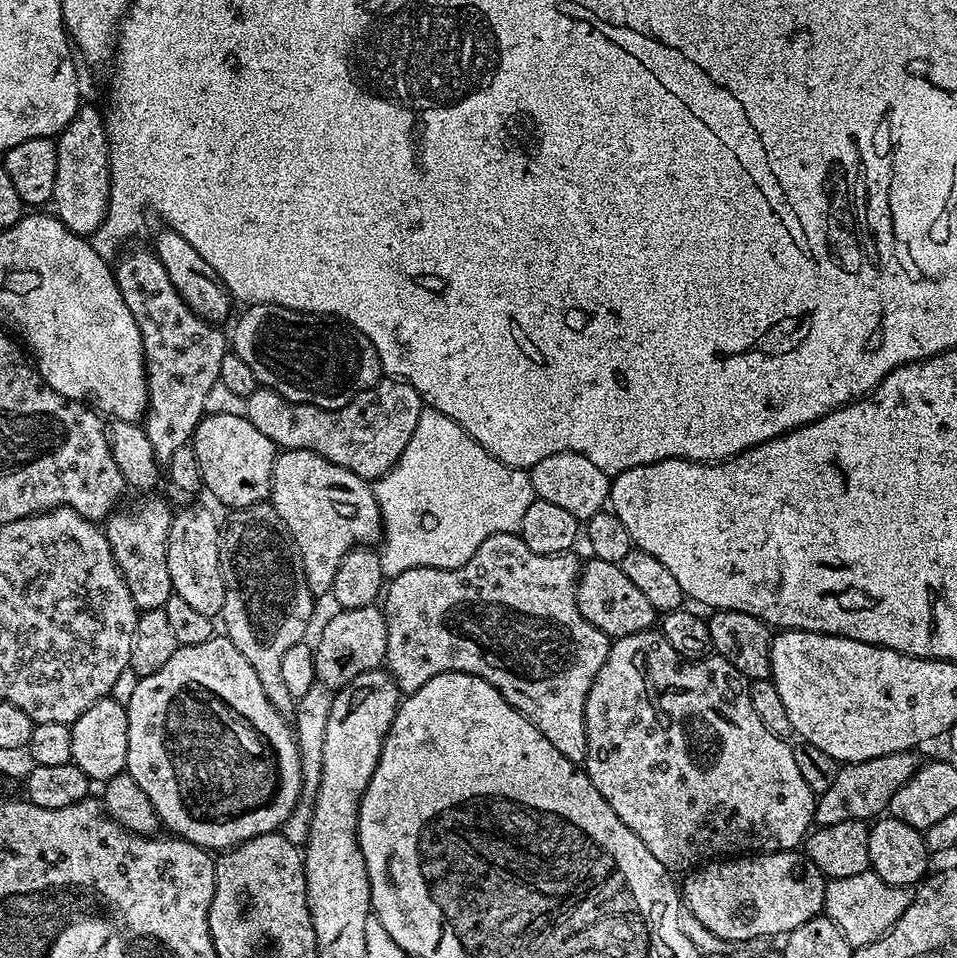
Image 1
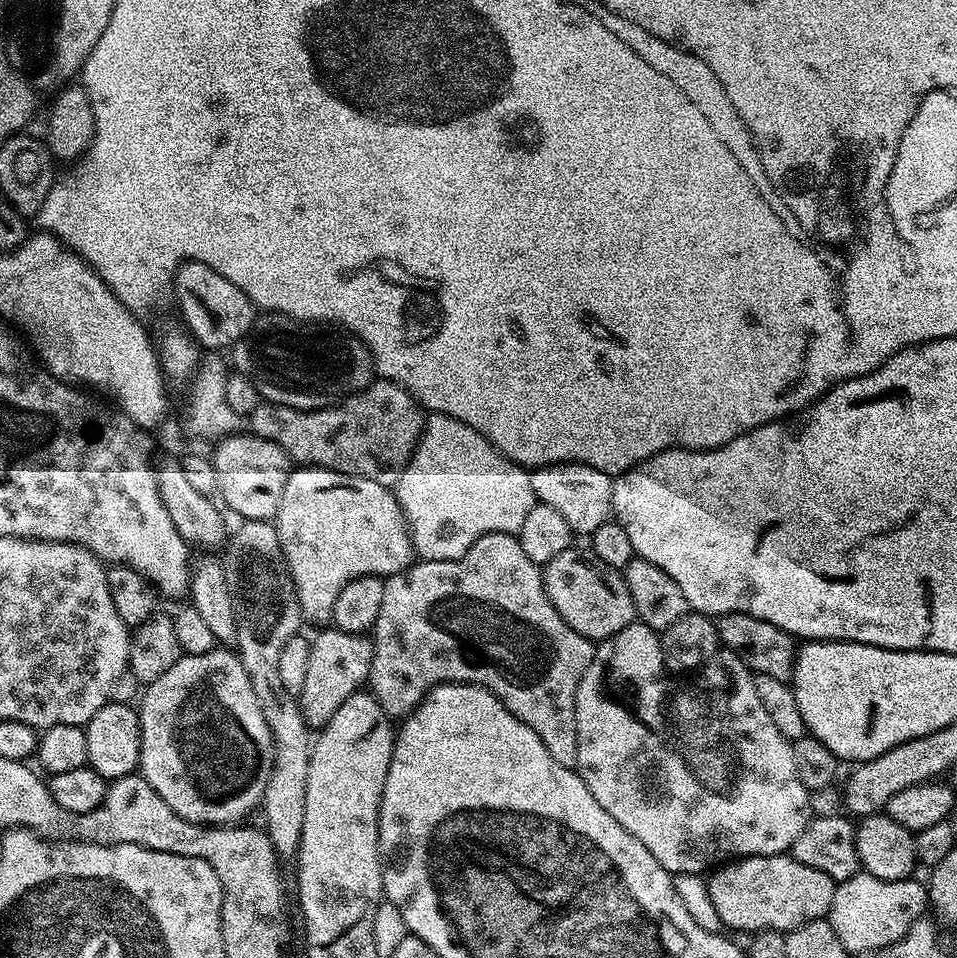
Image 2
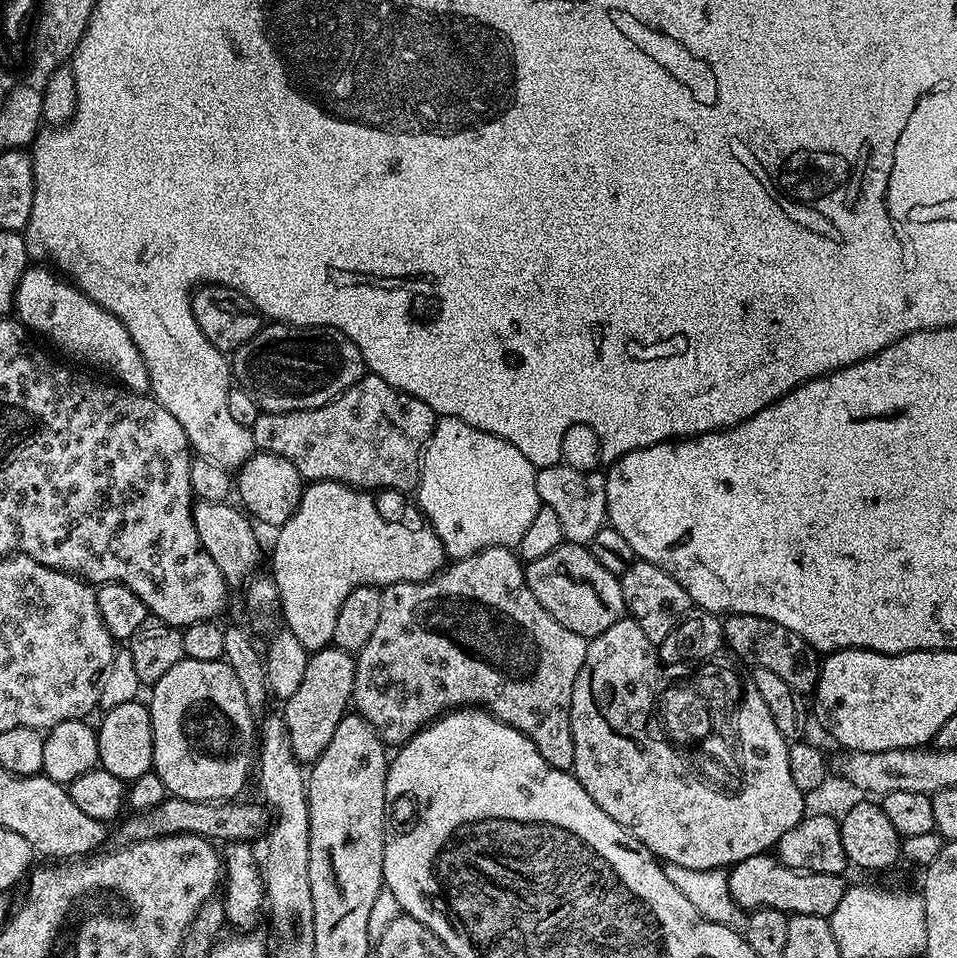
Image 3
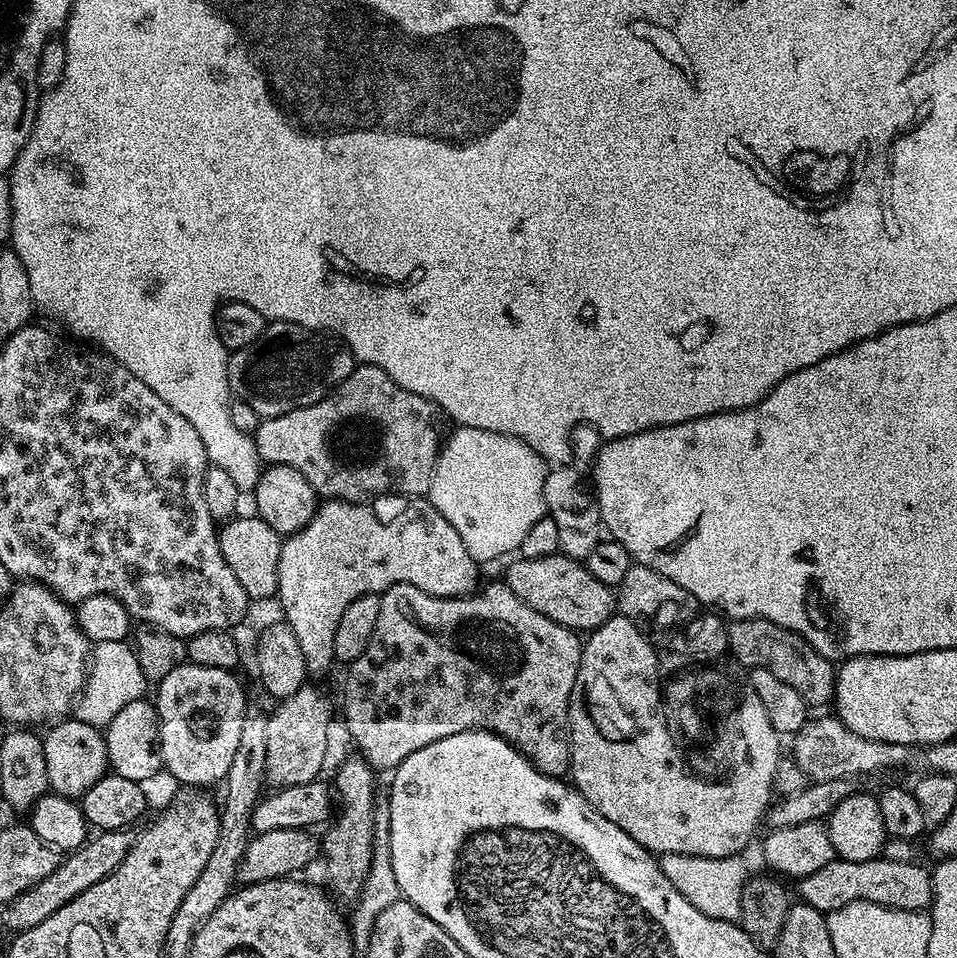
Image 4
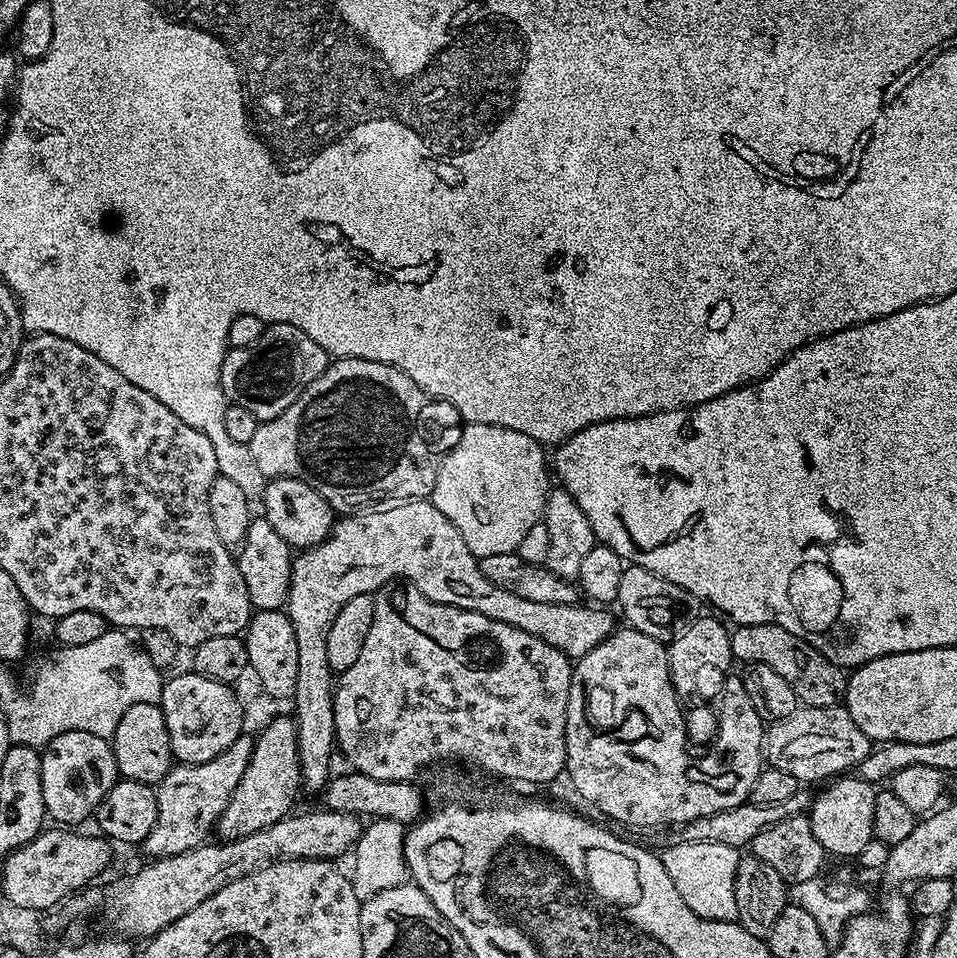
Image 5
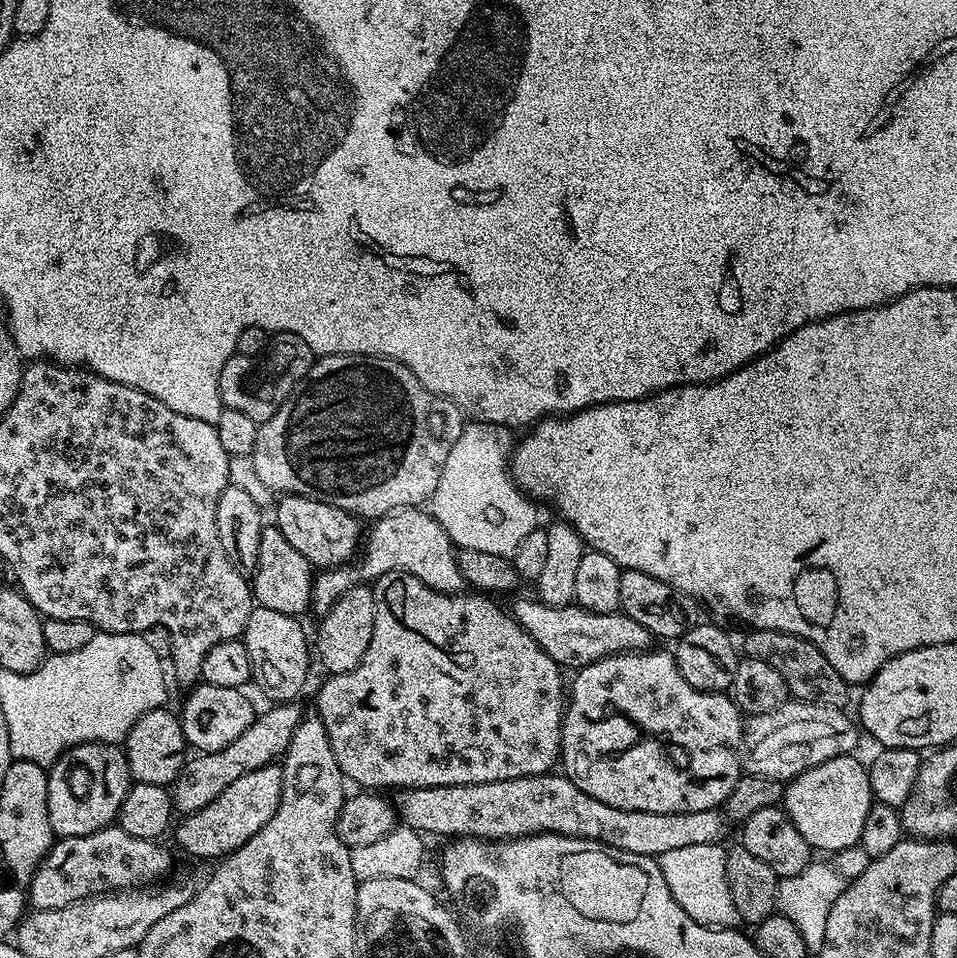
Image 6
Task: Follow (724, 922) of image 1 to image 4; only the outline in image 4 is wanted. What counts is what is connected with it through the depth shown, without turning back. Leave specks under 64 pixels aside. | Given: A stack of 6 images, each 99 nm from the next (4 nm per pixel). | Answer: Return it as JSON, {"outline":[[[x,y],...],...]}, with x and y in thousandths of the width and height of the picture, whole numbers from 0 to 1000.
{"outline":[[[871,896],[859,908],[839,914],[834,921],[835,938],[862,954],[875,952],[888,942],[904,939],[934,950],[963,952],[974,947],[974,911],[961,900],[930,900],[923,896],[888,900]]]}

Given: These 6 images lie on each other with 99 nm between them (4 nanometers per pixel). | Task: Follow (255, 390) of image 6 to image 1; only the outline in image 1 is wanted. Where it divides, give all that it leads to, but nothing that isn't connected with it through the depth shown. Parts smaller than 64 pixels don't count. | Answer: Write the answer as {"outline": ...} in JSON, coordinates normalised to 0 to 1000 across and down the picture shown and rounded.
{"outline":[[[261,317],[254,324],[256,326],[251,331],[249,331],[250,329],[246,331],[246,334],[248,334],[247,339],[242,342],[242,351],[240,347],[241,366],[247,367],[249,374],[253,374],[253,378],[257,378],[257,382],[261,382],[261,386],[265,386],[265,395],[271,404],[281,405],[290,411],[295,411],[295,415],[299,415],[304,422],[327,422],[333,426],[356,426],[362,424],[362,420],[366,420],[374,411],[390,405],[399,395],[395,365],[391,365],[391,361],[387,357],[387,353],[382,353],[382,349],[378,349],[370,339],[363,338],[361,334],[331,330],[329,326],[303,324],[299,319],[290,319],[289,317]]]}

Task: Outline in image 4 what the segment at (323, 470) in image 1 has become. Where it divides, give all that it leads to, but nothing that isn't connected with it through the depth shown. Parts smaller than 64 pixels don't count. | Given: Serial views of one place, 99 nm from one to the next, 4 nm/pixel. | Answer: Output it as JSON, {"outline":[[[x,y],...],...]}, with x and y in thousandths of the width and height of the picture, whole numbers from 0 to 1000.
{"outline":[[[343,522],[331,529],[319,551],[305,556],[294,567],[288,613],[290,627],[297,638],[296,650],[301,651],[303,658],[307,658],[307,666],[311,666],[323,707],[339,706],[349,694],[349,662],[353,658],[353,645],[357,645],[357,637],[362,637],[370,624],[402,618],[413,610],[437,612],[437,616],[445,616],[450,622],[488,624],[498,617],[503,590],[491,582],[491,574],[487,574],[483,562],[479,562],[479,553],[474,553],[474,549],[470,549],[449,524],[423,526],[426,527],[411,543],[400,547],[379,525]]]}

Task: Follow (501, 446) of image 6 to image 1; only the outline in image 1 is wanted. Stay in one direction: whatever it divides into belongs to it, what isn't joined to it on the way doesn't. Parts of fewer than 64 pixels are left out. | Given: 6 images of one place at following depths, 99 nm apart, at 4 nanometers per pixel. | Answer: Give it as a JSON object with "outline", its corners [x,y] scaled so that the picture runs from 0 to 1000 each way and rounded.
{"outline":[[[449,425],[440,429],[437,445],[433,445],[433,453],[424,461],[424,470],[420,470],[413,486],[392,502],[391,513],[399,544],[397,590],[405,603],[429,593],[478,593],[491,587],[495,574],[508,562],[526,555],[542,556],[545,540],[558,521],[556,499],[549,490],[529,486],[491,457],[479,441]]]}

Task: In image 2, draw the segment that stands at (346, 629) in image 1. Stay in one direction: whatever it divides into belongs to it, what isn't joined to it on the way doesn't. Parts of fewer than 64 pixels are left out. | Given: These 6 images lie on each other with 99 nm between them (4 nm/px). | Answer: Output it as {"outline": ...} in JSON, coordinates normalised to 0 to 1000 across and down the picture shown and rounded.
{"outline":[[[350,653],[331,660],[334,661],[325,665],[320,709],[311,728],[318,753],[326,762],[338,760],[341,754],[345,754],[345,749],[349,749],[353,737],[357,737],[357,733],[366,729],[366,724],[377,721],[383,715],[391,687],[391,674],[383,663],[359,660]]]}

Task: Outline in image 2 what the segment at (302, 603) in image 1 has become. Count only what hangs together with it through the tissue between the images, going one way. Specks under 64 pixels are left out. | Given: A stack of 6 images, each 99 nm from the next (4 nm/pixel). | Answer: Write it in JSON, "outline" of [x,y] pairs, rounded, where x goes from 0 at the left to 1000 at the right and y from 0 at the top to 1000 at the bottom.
{"outline":[[[257,543],[250,549],[252,551],[237,561],[232,572],[234,598],[245,628],[245,674],[261,708],[265,729],[270,729],[270,737],[274,737],[274,749],[278,749],[278,758],[282,758],[286,779],[284,807],[274,836],[275,859],[288,892],[305,896],[313,887],[316,854],[320,854],[320,807],[324,805],[328,768],[318,753],[312,730],[299,720],[290,705],[290,686],[295,683],[295,674],[315,659],[316,644],[287,546]]]}

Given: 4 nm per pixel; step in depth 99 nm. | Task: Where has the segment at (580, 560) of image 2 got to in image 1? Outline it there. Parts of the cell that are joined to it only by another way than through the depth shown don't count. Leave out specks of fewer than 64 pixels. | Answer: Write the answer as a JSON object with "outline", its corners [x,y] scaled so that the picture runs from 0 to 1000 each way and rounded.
{"outline":[[[619,582],[607,592],[606,600],[602,602],[602,632],[617,649],[617,653],[625,653],[637,666],[657,664],[668,660],[676,660],[687,650],[688,641],[683,633],[667,617],[667,612],[650,599],[647,589],[629,587]]]}

